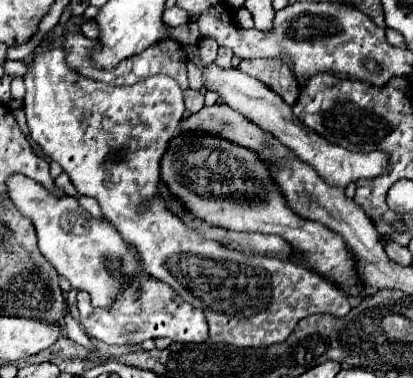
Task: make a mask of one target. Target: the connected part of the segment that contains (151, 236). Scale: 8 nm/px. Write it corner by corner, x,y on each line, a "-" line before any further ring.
46,45
36,49
36,57
24,75
24,85
24,111
32,141
36,141
44,155
54,159
64,169
78,195
94,197
100,203
102,213
118,229
122,239
126,239
126,243
140,253
148,275
168,283
184,301
192,303
194,307
206,309
212,343
226,343
234,347
268,347
286,341
296,323
306,315
330,313
344,317
350,311
346,291
302,263
278,257
252,257
246,253
242,255
242,251
232,247
226,249
220,243
204,239
188,229
160,203
154,203
154,207
148,211
138,211
140,201
154,199
158,195
162,155
166,153
166,143
176,135
178,121
184,113
182,89
178,83
174,83
174,79
168,75
154,75
130,87
98,83
70,71
66,65
66,51
62,47

